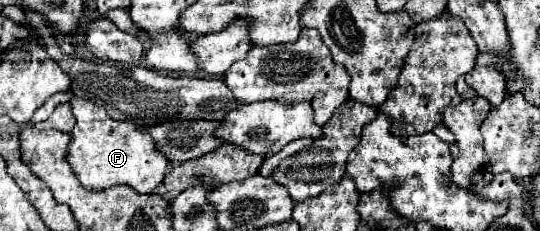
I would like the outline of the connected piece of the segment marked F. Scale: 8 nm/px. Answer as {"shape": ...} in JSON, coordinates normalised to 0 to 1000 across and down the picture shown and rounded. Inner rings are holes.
{"shape":[[[131,429],[135,498],[143,532],[131,567],[131,619],[124,645],[124,706],[157,818],[191,827],[213,801],[239,801],[254,835],[280,835],[309,740],[309,688],[287,645],[276,576],[254,558],[239,524],[213,524],[202,489],[157,429]]]}

